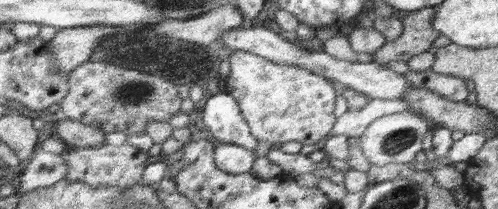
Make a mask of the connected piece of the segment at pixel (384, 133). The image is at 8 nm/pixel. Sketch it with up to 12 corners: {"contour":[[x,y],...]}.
{"contour":[[412,111],[382,116],[358,136],[370,164],[407,164],[428,124]]}

